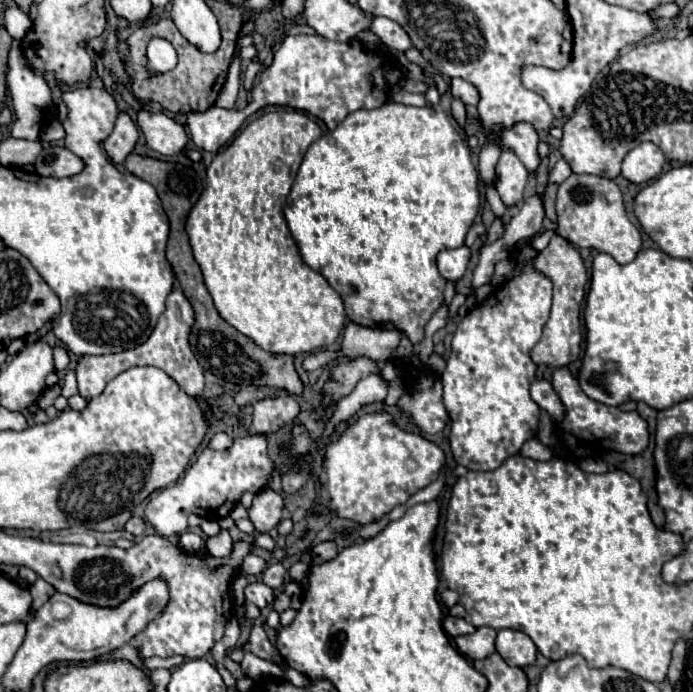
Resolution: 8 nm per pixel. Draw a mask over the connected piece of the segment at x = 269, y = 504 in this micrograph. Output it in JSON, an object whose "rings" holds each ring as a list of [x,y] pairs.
{"rings":[[[263,488],[261,492],[255,494],[253,504],[247,508],[249,520],[255,526],[257,534],[267,534],[271,532],[283,514],[283,498],[273,492],[271,488]]]}

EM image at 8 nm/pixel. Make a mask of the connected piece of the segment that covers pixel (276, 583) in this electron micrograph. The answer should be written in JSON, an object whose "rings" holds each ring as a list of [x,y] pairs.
{"rings":[[[273,562],[265,568],[265,572],[261,574],[263,582],[271,588],[281,588],[283,586],[283,578],[285,578],[285,568],[281,562]]]}

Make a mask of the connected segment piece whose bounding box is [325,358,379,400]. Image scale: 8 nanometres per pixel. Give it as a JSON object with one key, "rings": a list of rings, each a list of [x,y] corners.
{"rings":[[[357,358],[357,360],[347,360],[345,364],[339,364],[331,370],[333,374],[333,382],[329,382],[325,386],[325,392],[333,396],[333,400],[341,400],[347,394],[351,394],[351,390],[355,388],[355,384],[365,378],[367,374],[377,372],[377,364],[369,358]]]}

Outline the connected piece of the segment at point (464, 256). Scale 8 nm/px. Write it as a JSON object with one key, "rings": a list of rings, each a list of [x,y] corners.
{"rings":[[[461,246],[461,248],[455,248],[455,250],[443,250],[437,254],[437,268],[441,272],[441,276],[445,280],[451,280],[451,282],[457,282],[465,268],[467,268],[467,262],[469,262],[469,248],[467,246]]]}

